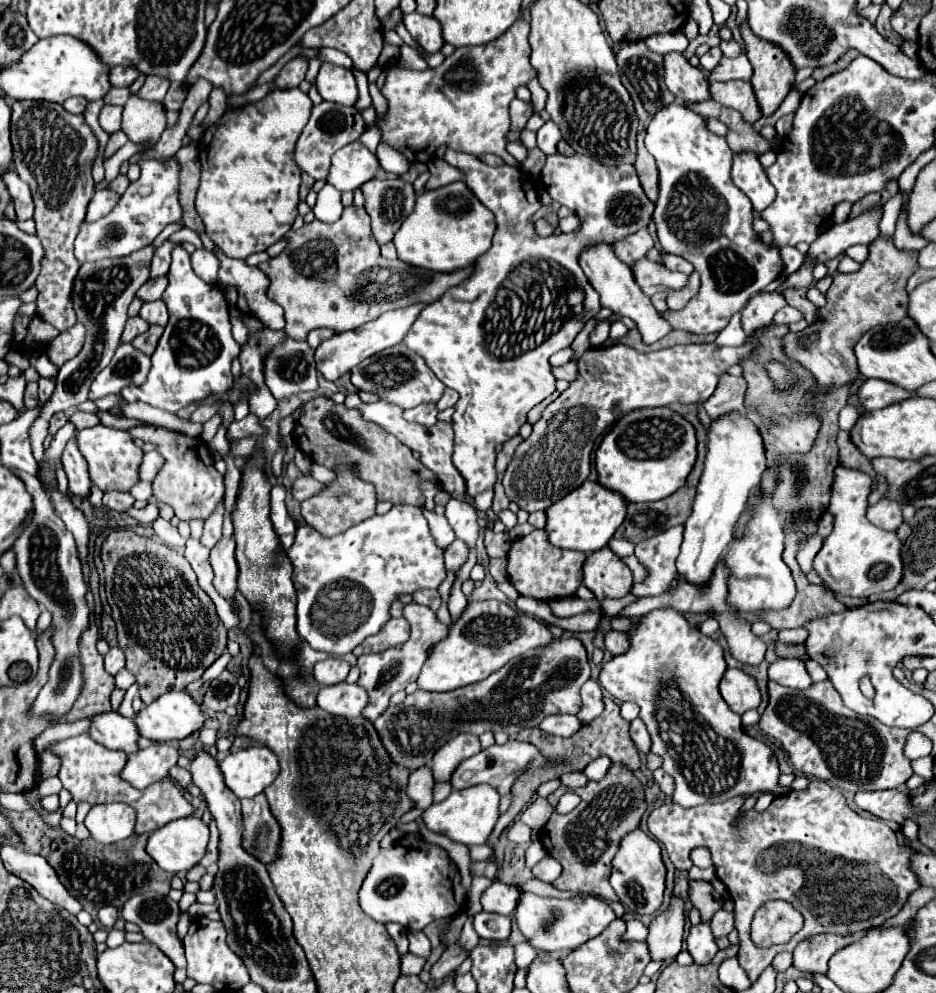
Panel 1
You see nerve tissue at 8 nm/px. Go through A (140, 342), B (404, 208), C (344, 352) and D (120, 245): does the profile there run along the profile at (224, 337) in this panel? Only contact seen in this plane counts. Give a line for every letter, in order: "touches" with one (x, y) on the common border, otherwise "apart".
A: touches (159, 340)
B: apart
C: apart
D: apart

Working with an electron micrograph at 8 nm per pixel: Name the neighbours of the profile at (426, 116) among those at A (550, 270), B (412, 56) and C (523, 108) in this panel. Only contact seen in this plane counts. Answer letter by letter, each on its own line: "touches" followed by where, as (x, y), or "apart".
A: touches (464, 152)
B: touches (410, 68)
C: touches (509, 113)

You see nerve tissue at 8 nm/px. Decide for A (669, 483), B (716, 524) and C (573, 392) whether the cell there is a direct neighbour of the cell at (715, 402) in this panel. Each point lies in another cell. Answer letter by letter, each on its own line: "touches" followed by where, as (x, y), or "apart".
A: apart
B: touches (728, 414)
C: touches (715, 388)

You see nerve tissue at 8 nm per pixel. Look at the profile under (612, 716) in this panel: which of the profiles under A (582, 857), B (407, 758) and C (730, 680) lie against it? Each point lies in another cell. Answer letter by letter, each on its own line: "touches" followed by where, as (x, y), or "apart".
A: touches (624, 765)
B: touches (525, 728)
C: apart

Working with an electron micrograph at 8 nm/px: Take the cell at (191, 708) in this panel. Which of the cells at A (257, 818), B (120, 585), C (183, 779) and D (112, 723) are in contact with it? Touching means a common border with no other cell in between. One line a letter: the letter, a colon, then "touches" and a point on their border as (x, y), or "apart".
A: apart
B: touches (164, 694)
C: apart
D: touches (135, 727)

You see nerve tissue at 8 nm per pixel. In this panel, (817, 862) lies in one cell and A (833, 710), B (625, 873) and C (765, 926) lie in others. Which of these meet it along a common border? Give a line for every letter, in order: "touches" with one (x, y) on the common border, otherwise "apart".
A: touches (828, 783)
B: touches (654, 838)
C: touches (779, 943)

